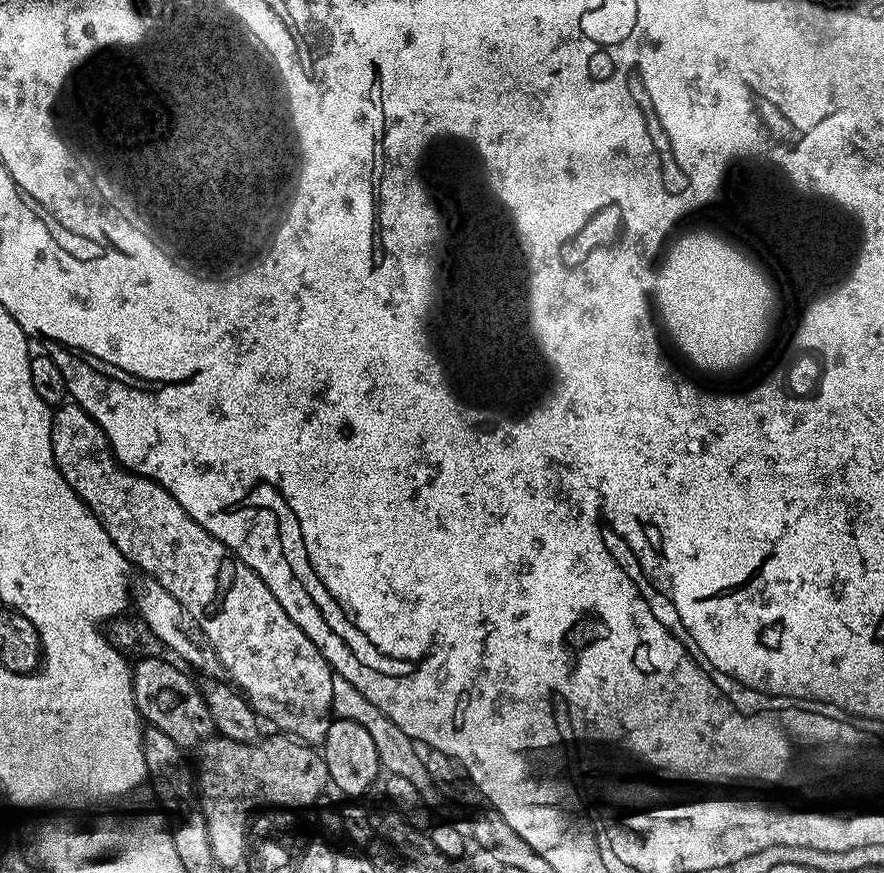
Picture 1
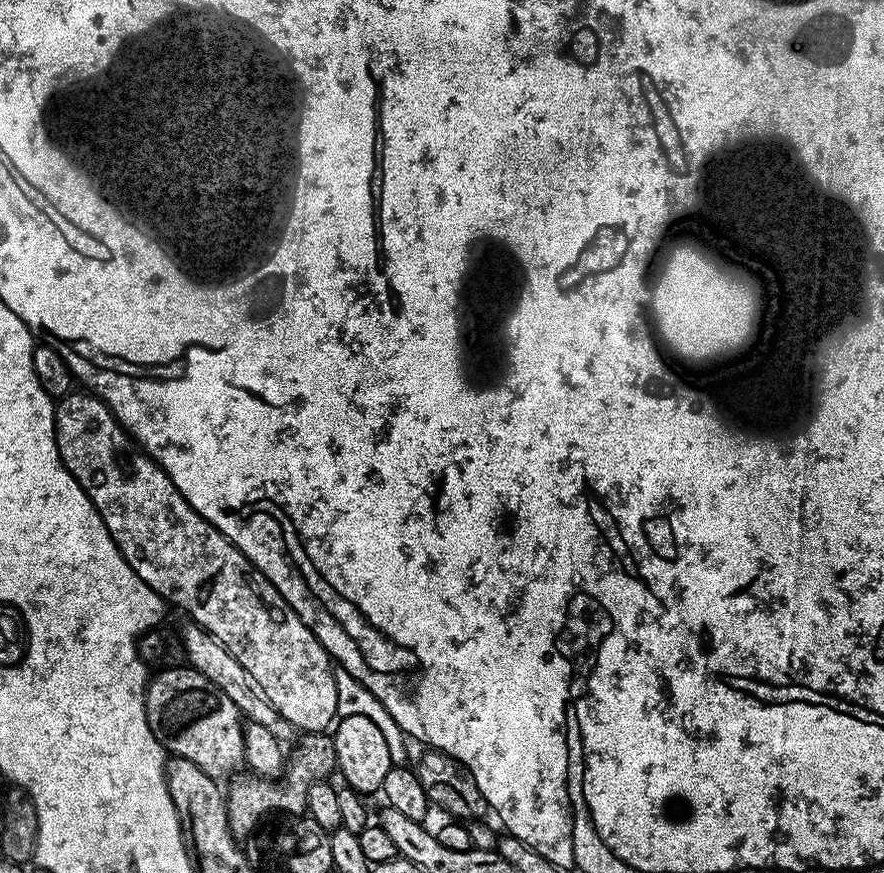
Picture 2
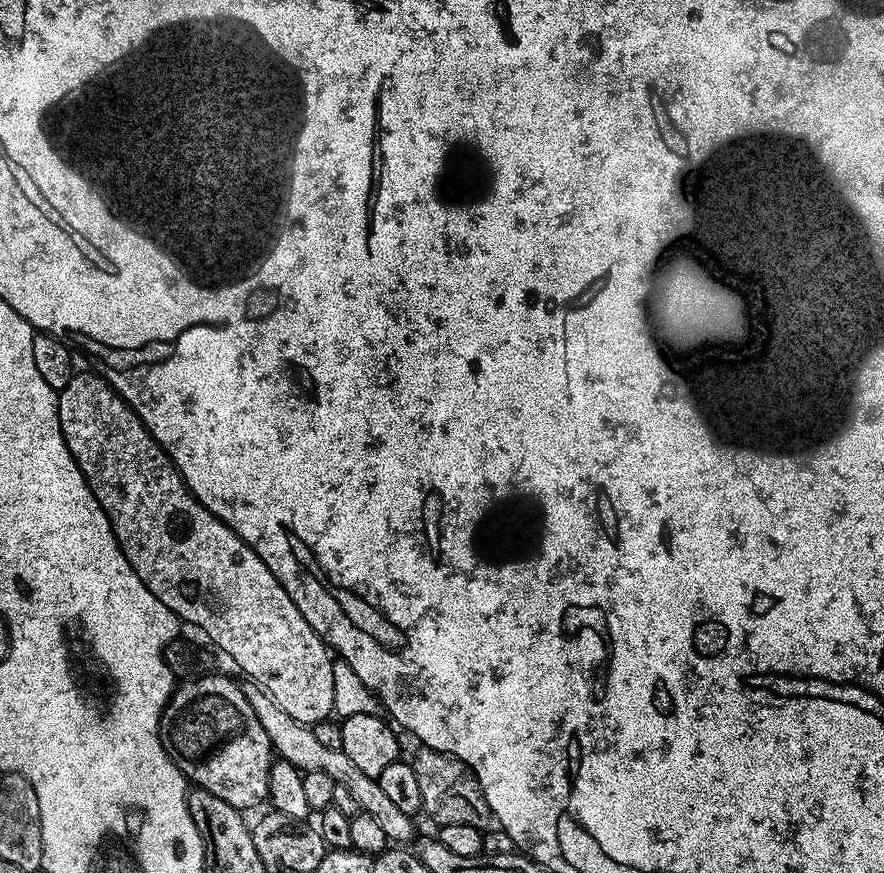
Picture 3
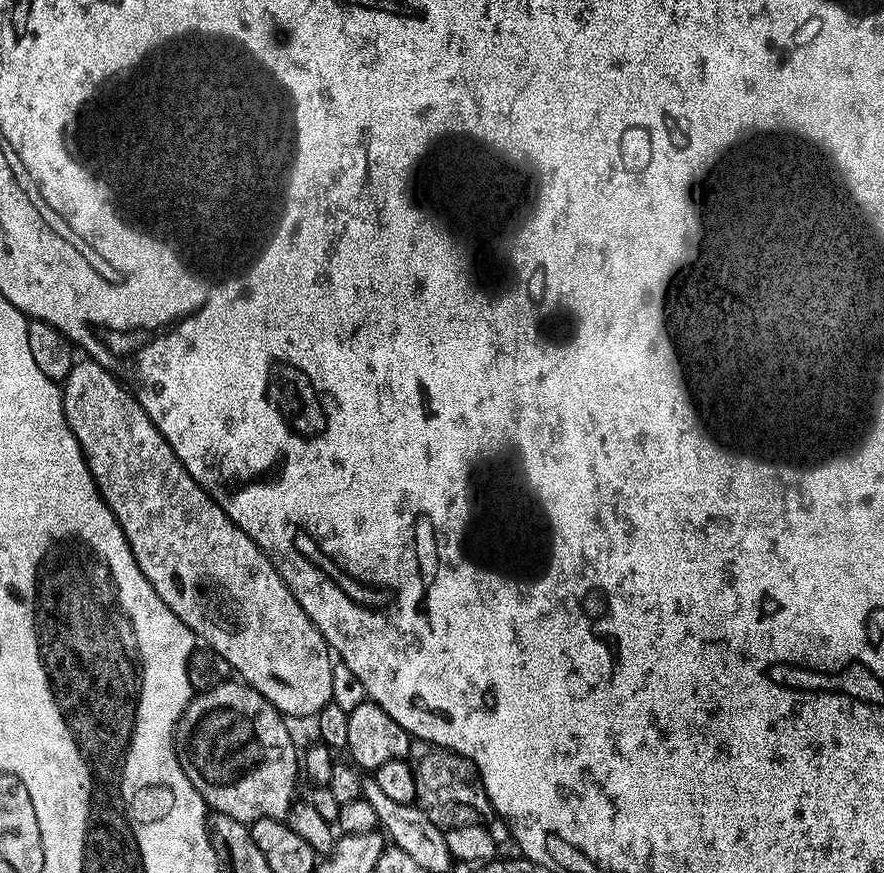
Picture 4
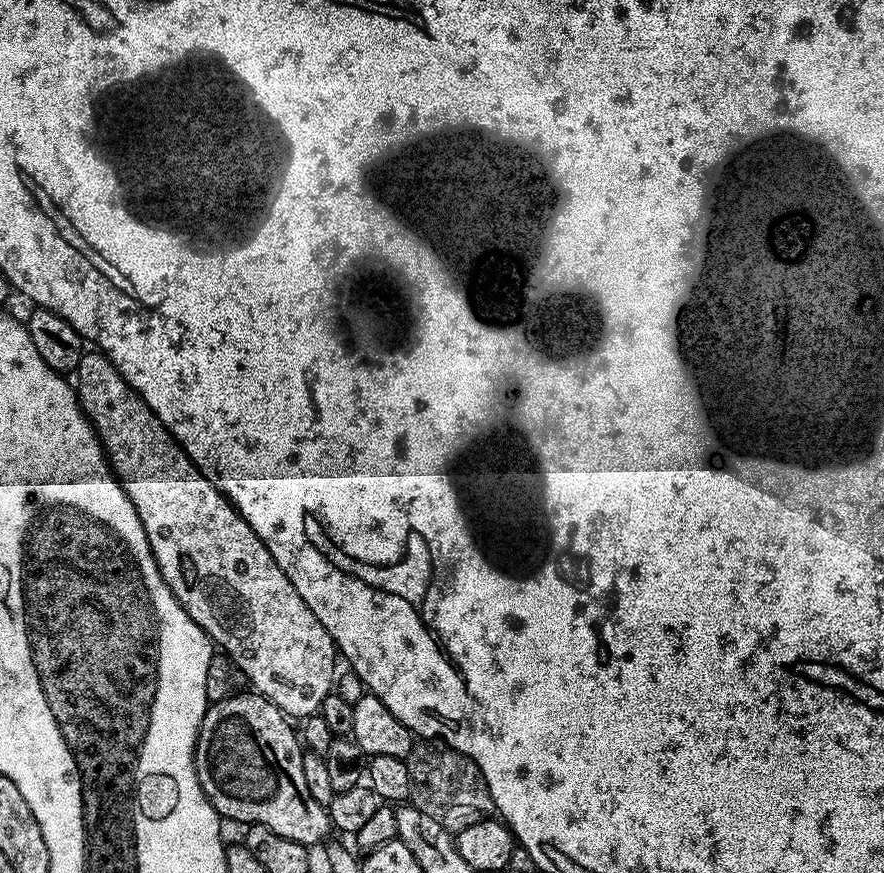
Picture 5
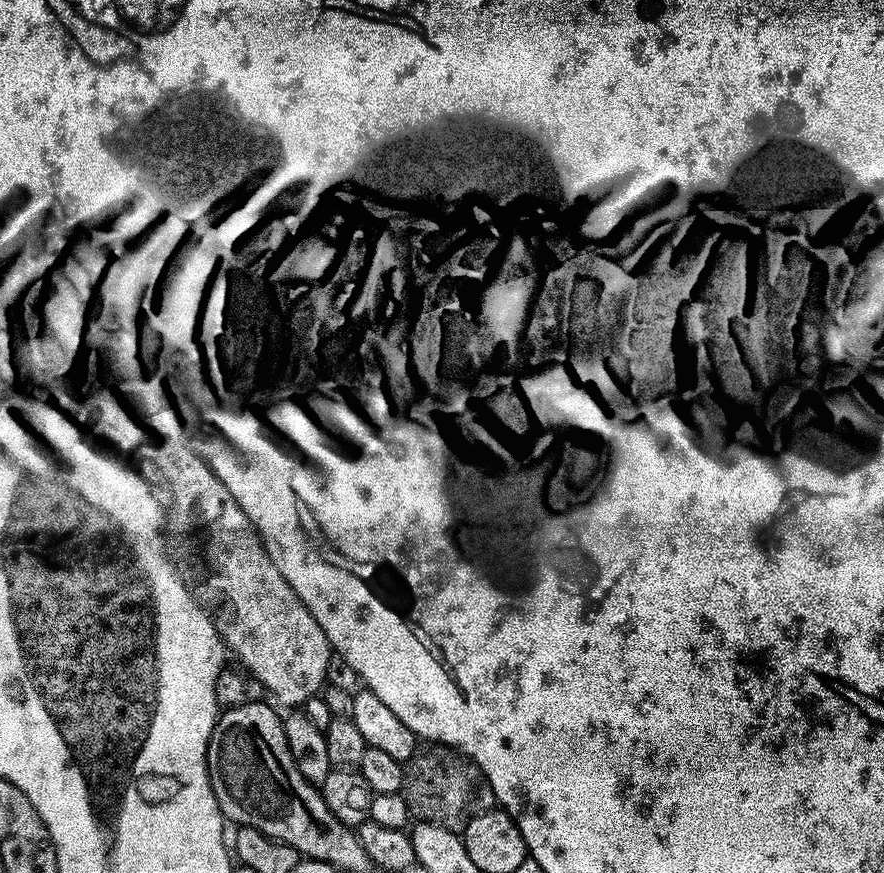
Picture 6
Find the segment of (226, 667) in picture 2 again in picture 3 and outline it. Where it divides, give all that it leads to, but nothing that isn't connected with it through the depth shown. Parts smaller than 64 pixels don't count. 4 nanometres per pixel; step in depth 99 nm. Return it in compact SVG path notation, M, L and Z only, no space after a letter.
M245 679L240 684L240 689L246 696L246 702L250 702L258 722L262 722L262 727L266 730L266 738L270 738L272 751L279 759L290 762L295 768L300 769L301 773L322 770L322 774L330 774L330 778L334 778L338 786L346 786L346 790L350 790L354 798L357 809L377 820L378 826L386 834L389 842L404 842L400 840L411 838L413 817L402 814L402 810L394 806L394 801L382 791L377 777L363 773L344 753L343 748L331 748L326 746L326 742L318 742L318 738L314 738L314 730L311 726L290 718L290 714L286 714L286 710L282 710L282 706L278 706L278 702L274 702L271 694L255 680Z

